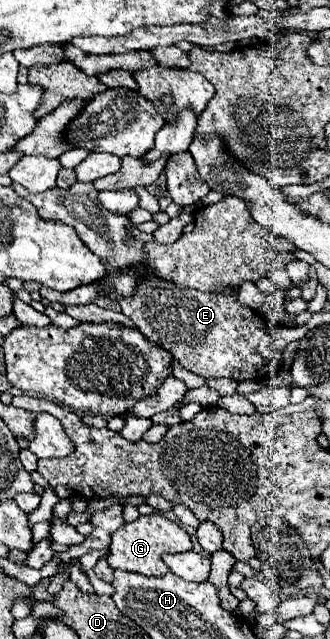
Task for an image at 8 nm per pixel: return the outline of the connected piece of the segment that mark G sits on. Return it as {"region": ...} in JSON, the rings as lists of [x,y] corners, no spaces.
{"region":[[[156,512],[150,516],[140,516],[138,520],[120,526],[112,534],[108,564],[112,568],[138,572],[144,576],[164,576],[168,572],[168,566],[162,562],[162,554],[166,554],[166,552],[188,552],[188,550],[192,550],[190,536],[178,526],[178,522]]]}

